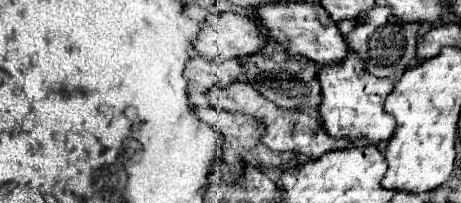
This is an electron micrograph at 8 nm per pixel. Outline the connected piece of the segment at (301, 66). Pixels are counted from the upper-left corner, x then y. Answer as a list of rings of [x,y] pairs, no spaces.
[[[268,42],[260,52],[248,56],[244,62],[246,66],[246,78],[248,82],[268,100],[272,100],[276,106],[284,108],[284,110],[296,110],[296,108],[306,108],[310,112],[318,110],[318,106],[322,104],[322,88],[318,84],[318,76],[316,76],[316,62],[310,62],[306,58],[300,56],[292,56],[286,54],[286,50],[282,50],[282,46],[278,46],[278,42]]]

